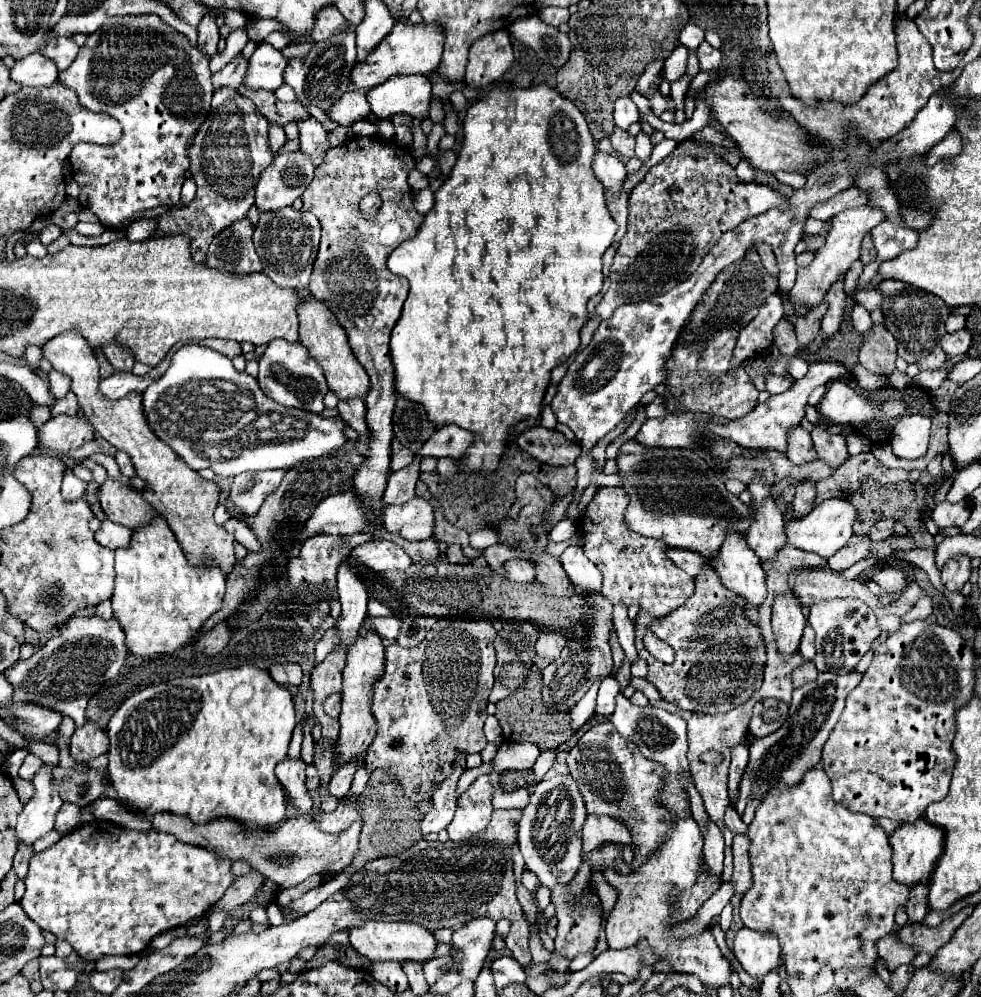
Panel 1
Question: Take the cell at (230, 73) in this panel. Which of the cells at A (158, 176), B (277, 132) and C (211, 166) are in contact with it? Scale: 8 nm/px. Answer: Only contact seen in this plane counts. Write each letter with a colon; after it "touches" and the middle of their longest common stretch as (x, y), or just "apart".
A: touches (211, 82)
B: apart
C: touches (228, 87)

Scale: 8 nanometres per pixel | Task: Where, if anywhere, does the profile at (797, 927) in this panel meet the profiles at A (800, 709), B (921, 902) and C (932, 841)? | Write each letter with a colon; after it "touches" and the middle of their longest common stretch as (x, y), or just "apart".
A: touches (786, 786)
B: touches (908, 897)
C: touches (892, 865)

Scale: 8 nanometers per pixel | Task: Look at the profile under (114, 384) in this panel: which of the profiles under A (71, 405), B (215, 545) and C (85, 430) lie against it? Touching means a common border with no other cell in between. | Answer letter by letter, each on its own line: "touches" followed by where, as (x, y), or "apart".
A: apart
B: touches (118, 398)
C: apart

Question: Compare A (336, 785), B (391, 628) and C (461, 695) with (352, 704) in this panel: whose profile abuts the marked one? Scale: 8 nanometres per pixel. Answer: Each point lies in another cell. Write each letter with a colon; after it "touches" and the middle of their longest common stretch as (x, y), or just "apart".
A: touches (348, 762)
B: touches (377, 633)
C: touches (371, 705)

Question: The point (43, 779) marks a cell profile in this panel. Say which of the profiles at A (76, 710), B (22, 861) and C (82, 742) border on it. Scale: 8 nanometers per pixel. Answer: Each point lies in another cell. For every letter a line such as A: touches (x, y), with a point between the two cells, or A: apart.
A: apart
B: touches (25, 844)
C: apart

